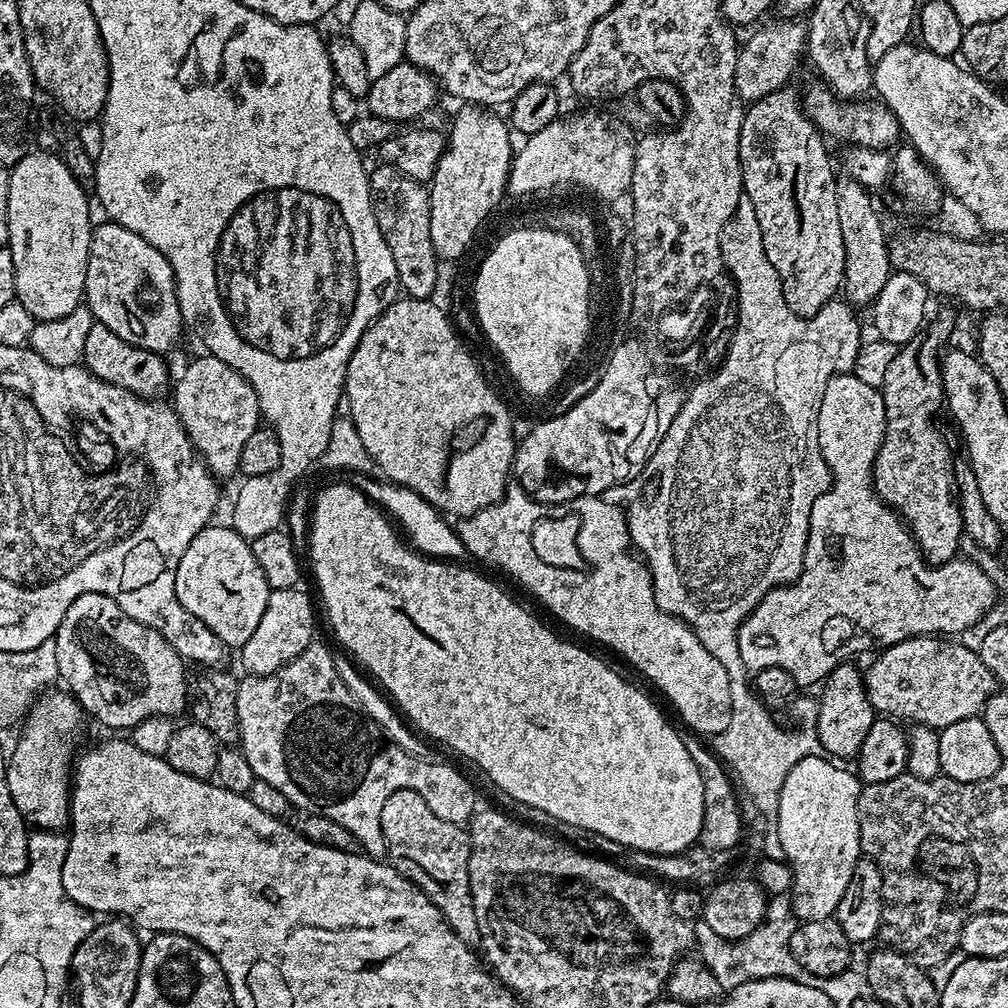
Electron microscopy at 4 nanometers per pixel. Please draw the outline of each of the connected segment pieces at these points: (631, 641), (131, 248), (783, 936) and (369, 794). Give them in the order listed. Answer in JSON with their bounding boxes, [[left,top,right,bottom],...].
[[458,491,731,734],[83,223,184,353],[694,895,818,990],[238,642,386,857]]

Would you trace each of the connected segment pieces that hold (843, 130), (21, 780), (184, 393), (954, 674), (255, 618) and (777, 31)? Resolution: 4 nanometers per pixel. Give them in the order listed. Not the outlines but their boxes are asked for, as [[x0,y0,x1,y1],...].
[[802,82,901,150],[6,690,84,830],[174,355,262,478],[863,634,998,730],[176,526,269,650],[736,18,806,102]]

